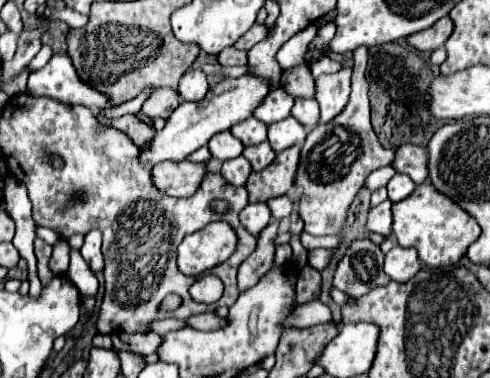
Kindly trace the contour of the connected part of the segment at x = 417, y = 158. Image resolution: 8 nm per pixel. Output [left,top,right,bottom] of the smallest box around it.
[393,145,427,185]

